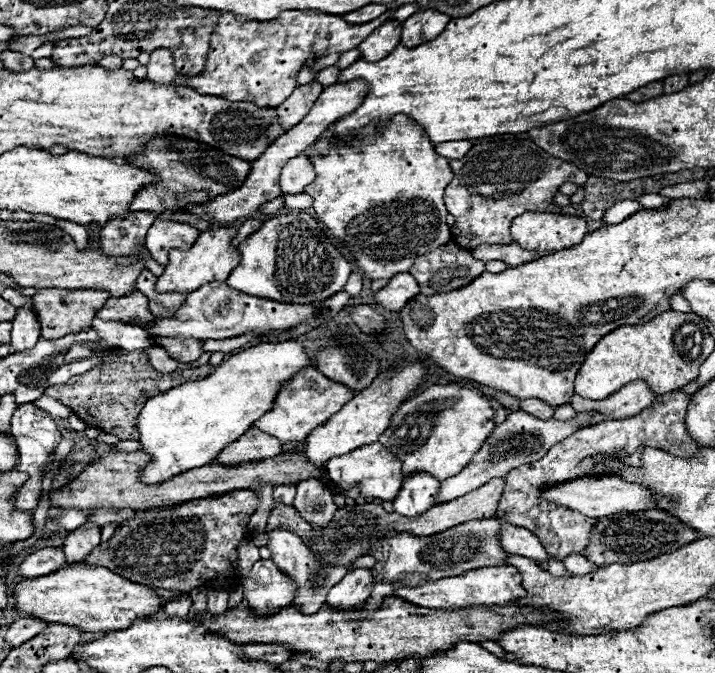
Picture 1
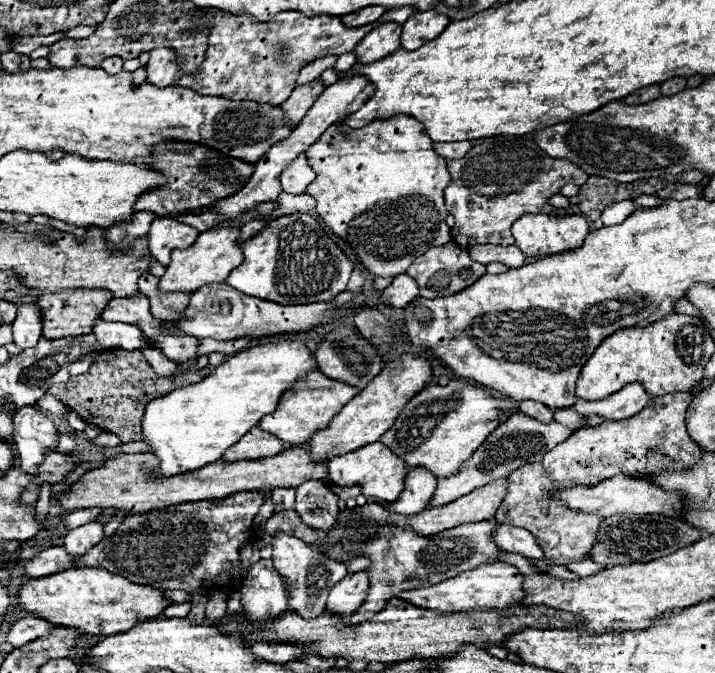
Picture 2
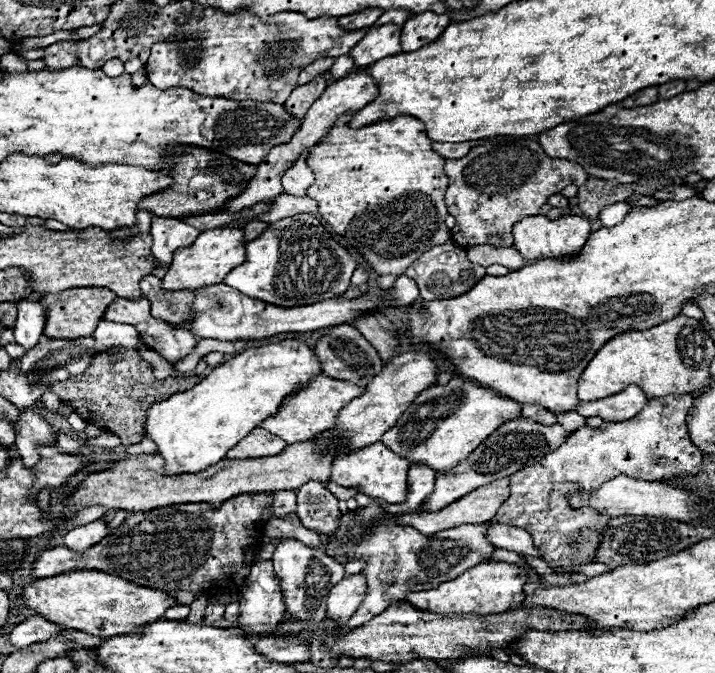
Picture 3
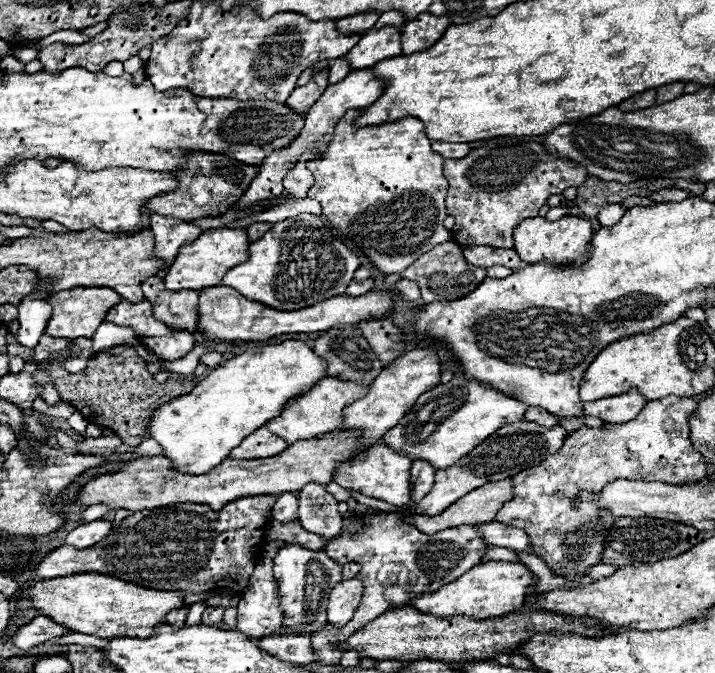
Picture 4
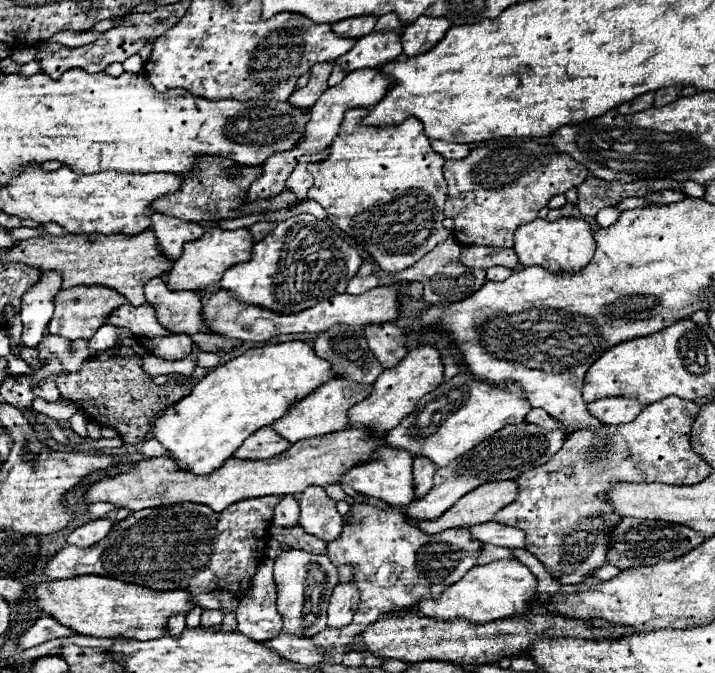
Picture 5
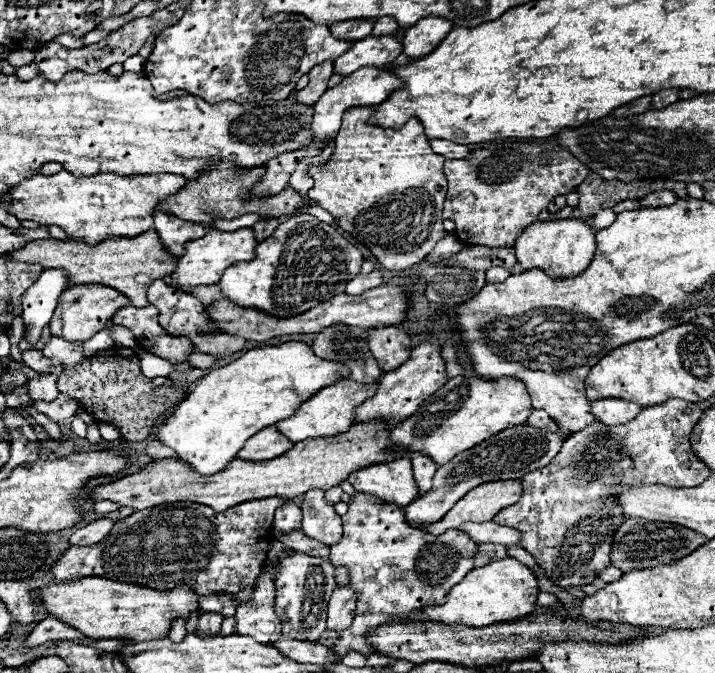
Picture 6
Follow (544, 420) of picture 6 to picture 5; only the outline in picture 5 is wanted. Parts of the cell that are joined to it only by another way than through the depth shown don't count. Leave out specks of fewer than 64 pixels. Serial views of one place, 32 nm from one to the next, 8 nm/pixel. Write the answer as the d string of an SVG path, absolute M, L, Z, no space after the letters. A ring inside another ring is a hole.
M530 408L526 422L530 422L530 424L538 424L538 426L542 426L542 428L548 428L548 430L560 428L560 424L556 422L556 418L548 416L548 414L546 414L542 408Z

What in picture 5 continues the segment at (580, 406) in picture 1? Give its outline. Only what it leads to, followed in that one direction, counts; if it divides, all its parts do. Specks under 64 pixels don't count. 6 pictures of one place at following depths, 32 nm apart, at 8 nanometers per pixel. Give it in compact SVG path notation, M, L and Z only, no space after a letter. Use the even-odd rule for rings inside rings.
M602 398L588 404L588 412L596 416L602 424L626 424L634 420L644 404L640 404L638 398Z

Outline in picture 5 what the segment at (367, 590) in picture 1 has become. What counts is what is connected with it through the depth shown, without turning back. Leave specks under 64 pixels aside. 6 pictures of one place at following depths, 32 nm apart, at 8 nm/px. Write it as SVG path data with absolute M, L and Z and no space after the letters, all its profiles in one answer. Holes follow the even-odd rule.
M354 582L338 584L332 590L332 596L328 602L328 626L330 628L348 626L358 608L358 600L360 600L360 592Z

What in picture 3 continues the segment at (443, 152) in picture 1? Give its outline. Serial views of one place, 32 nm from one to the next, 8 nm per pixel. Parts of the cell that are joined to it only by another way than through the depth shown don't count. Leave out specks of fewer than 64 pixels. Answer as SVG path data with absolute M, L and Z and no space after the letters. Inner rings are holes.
M432 142L432 148L444 158L462 158L470 152L472 142Z

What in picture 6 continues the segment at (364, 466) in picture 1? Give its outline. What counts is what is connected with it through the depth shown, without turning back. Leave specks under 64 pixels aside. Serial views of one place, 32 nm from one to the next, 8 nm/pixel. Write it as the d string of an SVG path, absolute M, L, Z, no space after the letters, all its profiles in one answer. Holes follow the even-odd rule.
M410 454L356 470L346 478L346 482L350 482L356 492L372 494L388 504L406 506L408 502L418 498Z

